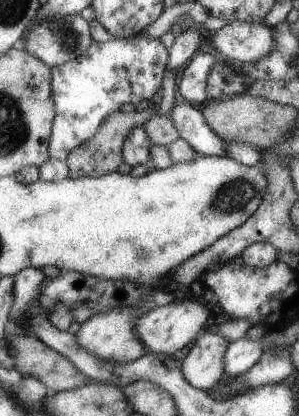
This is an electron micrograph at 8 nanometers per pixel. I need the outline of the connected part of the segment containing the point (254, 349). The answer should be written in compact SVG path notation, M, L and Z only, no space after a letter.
M241 338L235 342L230 342L223 358L225 364L225 374L227 376L239 376L243 372L247 372L253 364L257 364L264 353L263 344L259 338L251 340L249 338Z

